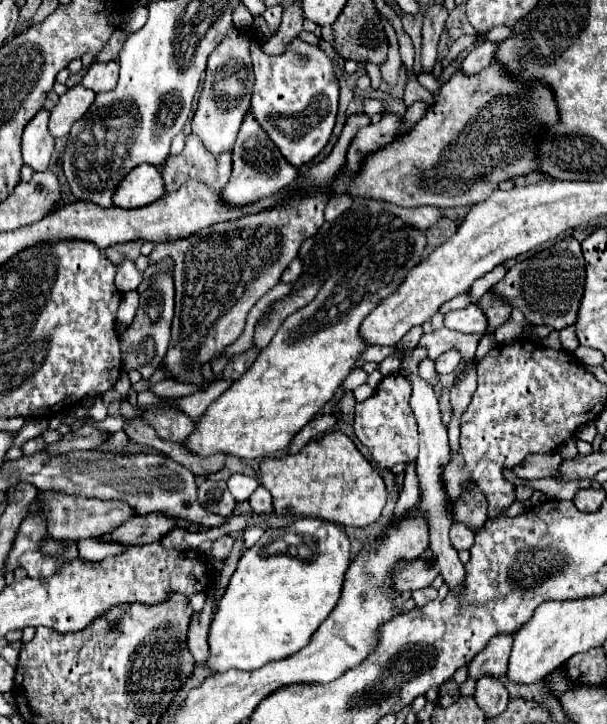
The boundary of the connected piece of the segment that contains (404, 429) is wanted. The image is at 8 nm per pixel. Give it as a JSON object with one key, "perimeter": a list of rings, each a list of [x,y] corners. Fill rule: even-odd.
{"perimeter":[[[391,374],[381,380],[371,398],[359,402],[355,408],[355,422],[353,422],[355,436],[369,448],[373,460],[383,468],[391,468],[399,462],[407,464],[417,458],[419,434],[415,416],[409,408],[409,398],[411,398],[411,384],[407,384],[407,378],[401,374]]]}

